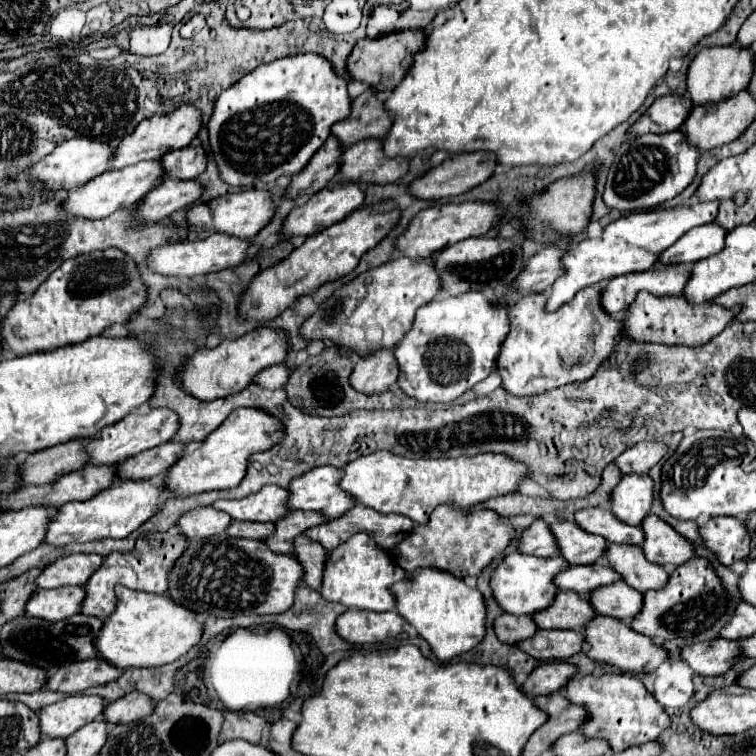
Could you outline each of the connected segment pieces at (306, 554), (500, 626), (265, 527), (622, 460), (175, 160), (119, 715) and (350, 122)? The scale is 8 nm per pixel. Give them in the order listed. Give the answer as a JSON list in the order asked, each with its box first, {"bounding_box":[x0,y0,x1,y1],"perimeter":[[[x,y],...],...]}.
[{"bounding_box":[293,535,329,591],"perimeter":[[[299,535],[299,539],[295,539],[293,553],[303,563],[303,569],[305,569],[303,583],[313,587],[315,591],[319,591],[323,585],[323,569],[327,565],[329,553],[323,549],[323,545],[319,545],[317,541],[313,541],[307,535]]]},{"bounding_box":[495,613,537,645],"perimeter":[[[503,613],[495,621],[495,633],[503,643],[515,645],[519,641],[531,639],[531,635],[537,633],[537,623],[531,615],[511,615]]]},{"bounding_box":[227,521,275,539],"perimeter":[[[233,521],[227,533],[231,537],[247,539],[267,539],[275,531],[275,523],[253,523],[253,521]]]},{"bounding_box":[615,441,667,473],"perimeter":[[[641,441],[629,447],[615,463],[623,473],[649,473],[667,455],[667,445],[661,441]]]},{"bounding_box":[161,145,205,181],"perimeter":[[[189,145],[177,151],[167,153],[161,159],[163,165],[163,179],[181,179],[181,181],[189,181],[189,179],[197,179],[197,175],[201,175],[205,171],[205,151],[199,145]]]},{"bounding_box":[103,691,155,723],"perimeter":[[[133,691],[127,693],[123,699],[109,703],[103,713],[109,723],[133,723],[151,715],[153,711],[155,711],[155,701],[141,691]]]},{"bounding_box":[331,89,391,149],"perimeter":[[[373,89],[363,91],[351,101],[351,115],[331,127],[343,149],[363,139],[383,139],[391,127],[391,117]]]}]

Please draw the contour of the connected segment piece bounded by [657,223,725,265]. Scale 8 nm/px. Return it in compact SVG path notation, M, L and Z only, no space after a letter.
M699 225L695 229L691 229L687 235L683 235L683 239L679 239L677 243L673 243L671 247L667 247L661 255L659 255L659 265L693 265L699 259L705 259L707 255L713 255L715 251L723 249L723 239L725 239L725 231L715 225Z

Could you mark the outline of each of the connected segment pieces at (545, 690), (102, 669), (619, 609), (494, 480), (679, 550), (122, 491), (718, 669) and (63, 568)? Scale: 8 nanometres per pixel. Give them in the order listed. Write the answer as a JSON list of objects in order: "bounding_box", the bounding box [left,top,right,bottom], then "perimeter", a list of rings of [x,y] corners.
[{"bounding_box":[523,661,577,695],"perimeter":[[[553,661],[539,665],[529,679],[523,683],[523,691],[527,695],[551,695],[555,691],[561,691],[573,677],[577,675],[577,667],[567,661]]]},{"bounding_box":[47,659,123,693],"perimeter":[[[87,659],[79,663],[69,663],[57,669],[55,675],[49,677],[47,689],[59,693],[83,693],[87,687],[105,685],[121,677],[123,671],[119,667],[111,667],[105,659]]]},{"bounding_box":[589,581,643,621],"perimeter":[[[625,581],[611,583],[611,587],[601,587],[589,599],[595,611],[621,621],[631,621],[643,609],[643,593],[635,591]]]},{"bounding_box":[341,451,531,525],"perimeter":[[[375,451],[345,467],[341,487],[367,507],[381,513],[401,513],[411,517],[417,525],[425,525],[431,511],[443,503],[451,501],[455,507],[473,507],[491,497],[515,493],[519,483],[529,475],[531,471],[525,463],[505,453],[483,453],[457,459],[407,459],[389,451]]]},{"bounding_box":[641,515,695,567],"perimeter":[[[647,515],[641,523],[645,531],[643,551],[651,563],[679,567],[695,557],[695,545],[677,533],[669,523],[657,515]]]},{"bounding_box":[45,481,165,547],"perimeter":[[[159,481],[151,483],[113,483],[111,487],[99,491],[95,497],[87,501],[73,501],[55,511],[47,525],[45,543],[53,547],[61,547],[67,543],[87,543],[99,539],[123,539],[131,531],[135,531],[141,523],[145,523],[161,505],[163,505],[165,489]]]},{"bounding_box":[683,639,743,675],"perimeter":[[[729,639],[695,643],[683,649],[683,659],[699,675],[725,675],[739,657],[743,657],[739,643]]]},{"bounding_box":[37,553,103,589],"perimeter":[[[77,553],[61,557],[43,569],[37,585],[41,589],[57,589],[63,585],[79,585],[77,581],[87,581],[103,565],[103,555],[97,553]]]}]

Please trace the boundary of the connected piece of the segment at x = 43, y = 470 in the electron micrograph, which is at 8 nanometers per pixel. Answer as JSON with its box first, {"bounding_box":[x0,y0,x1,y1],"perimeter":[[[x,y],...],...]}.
{"bounding_box":[19,441,85,487],"perimeter":[[[83,441],[61,443],[59,447],[51,447],[47,451],[29,455],[19,467],[21,477],[19,487],[47,485],[59,479],[61,475],[81,469],[85,463],[83,463],[83,451],[79,451],[79,447],[83,447]]]}

